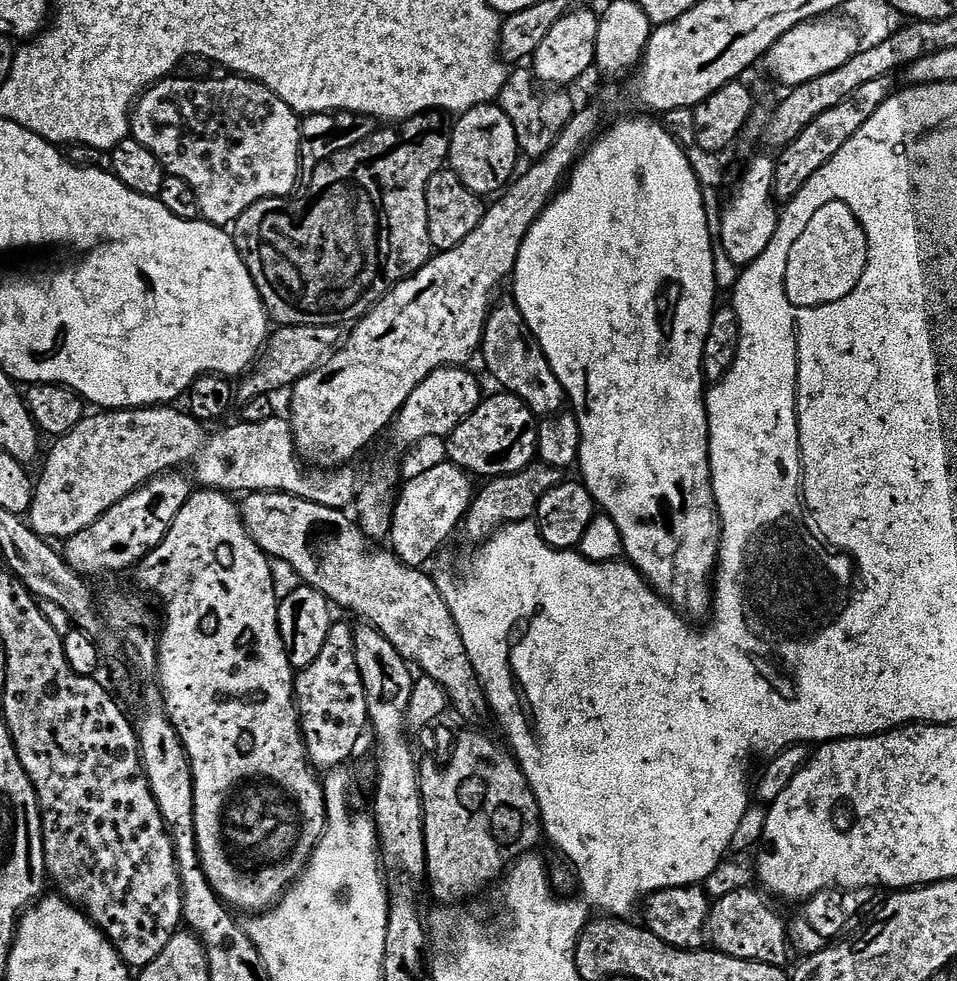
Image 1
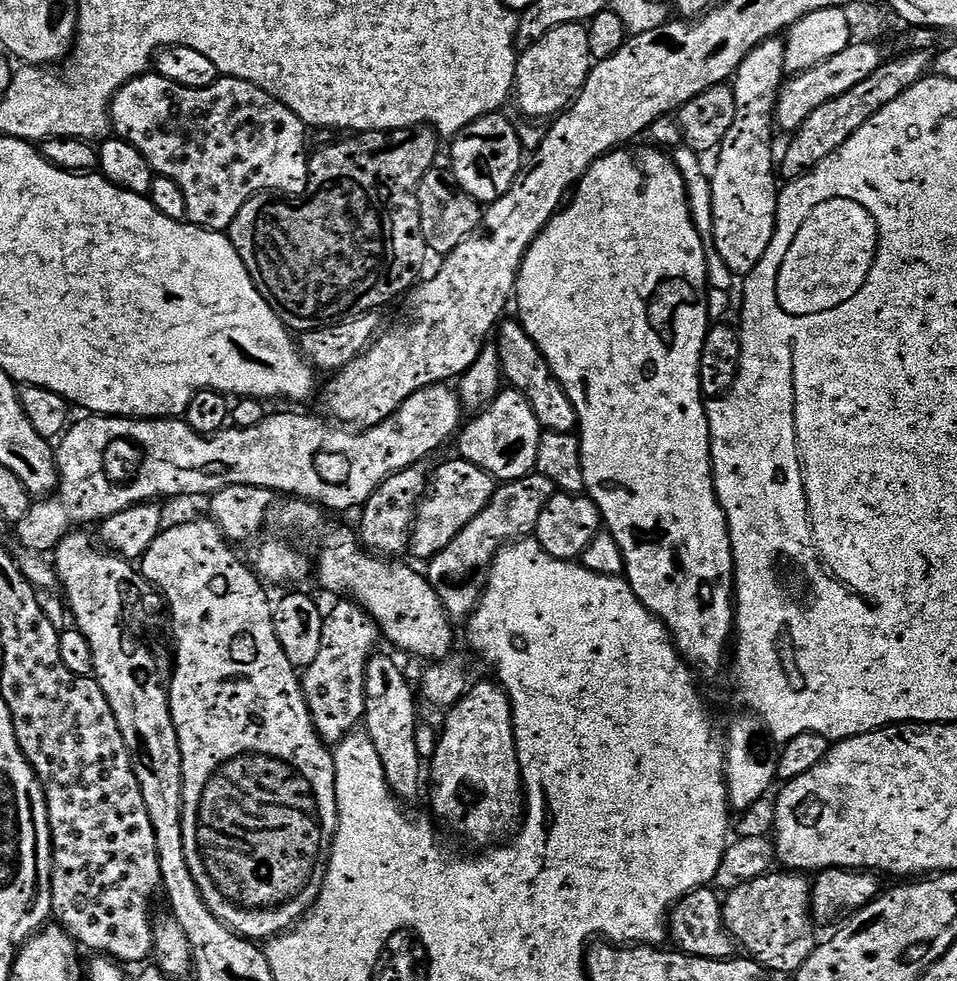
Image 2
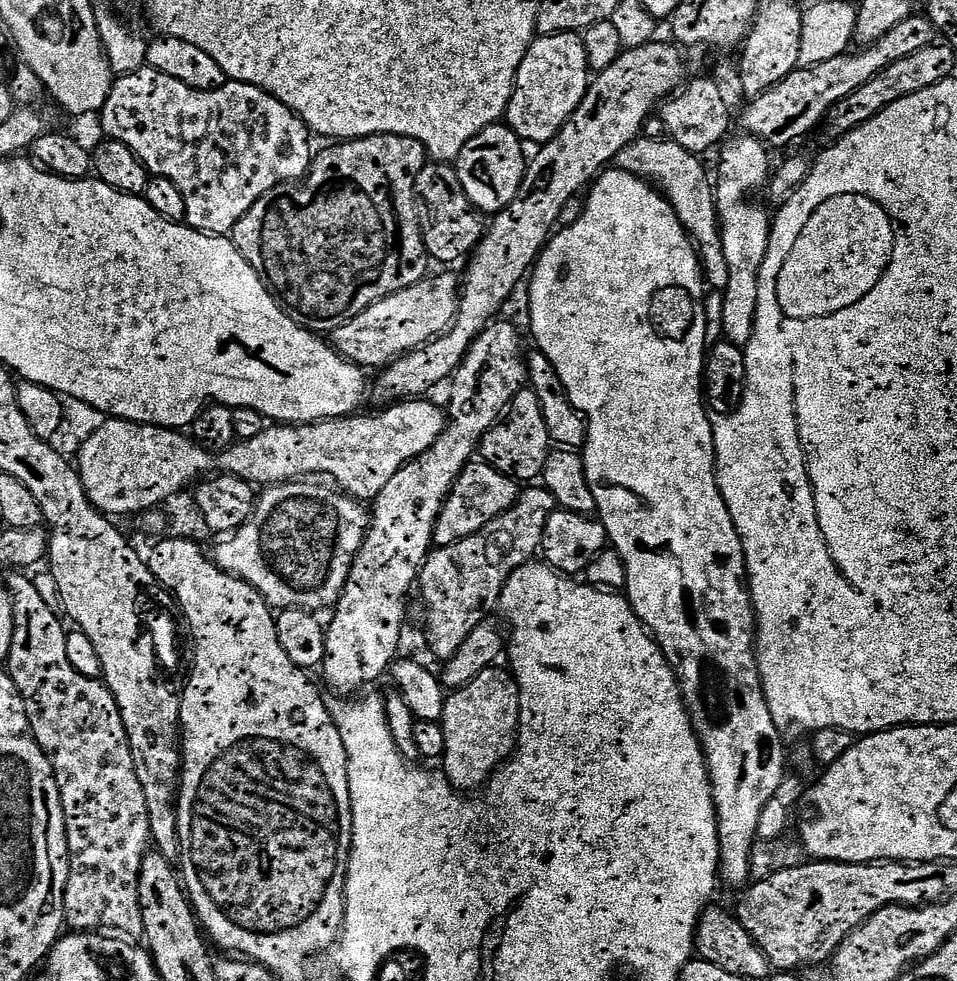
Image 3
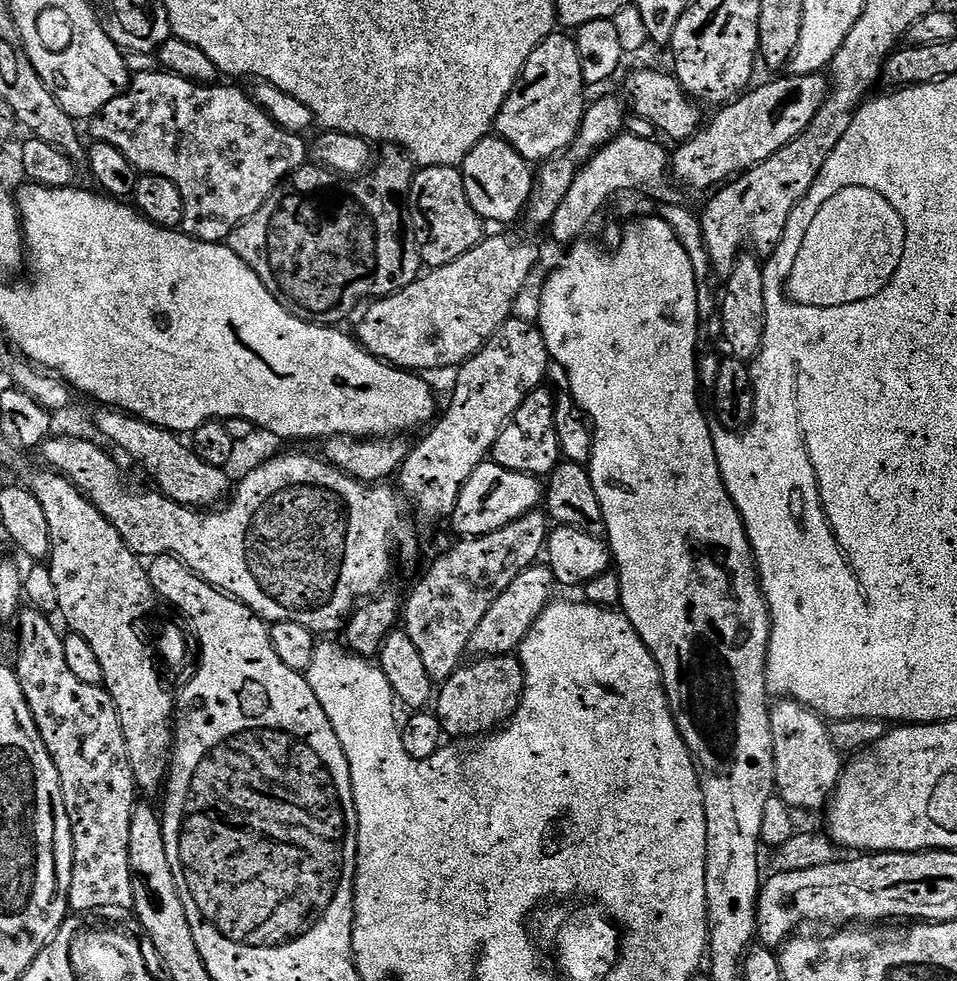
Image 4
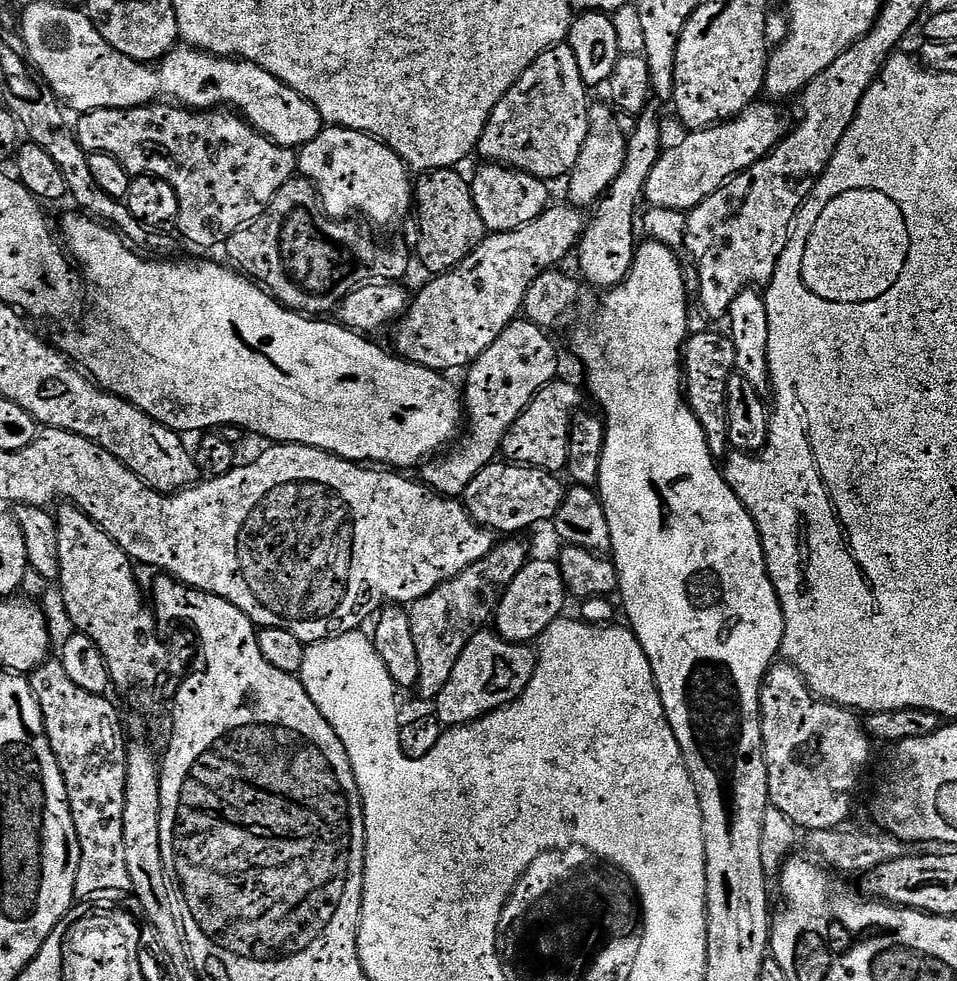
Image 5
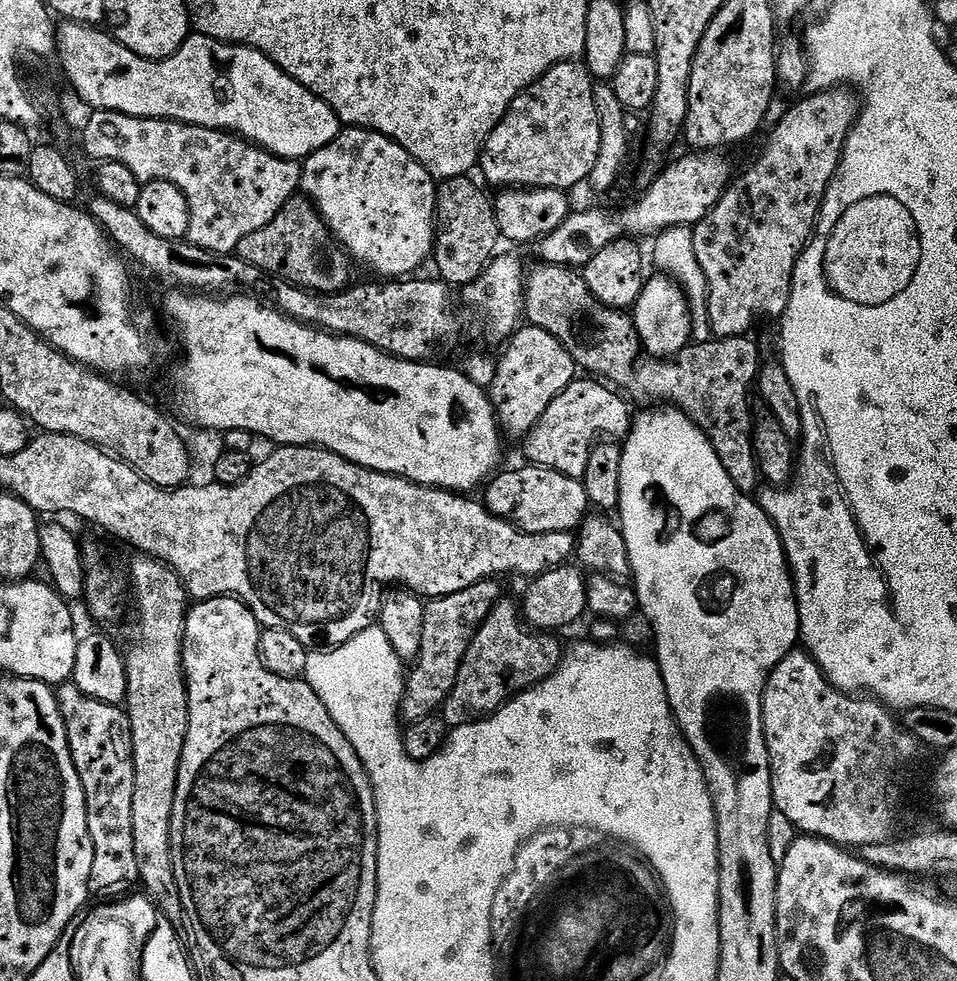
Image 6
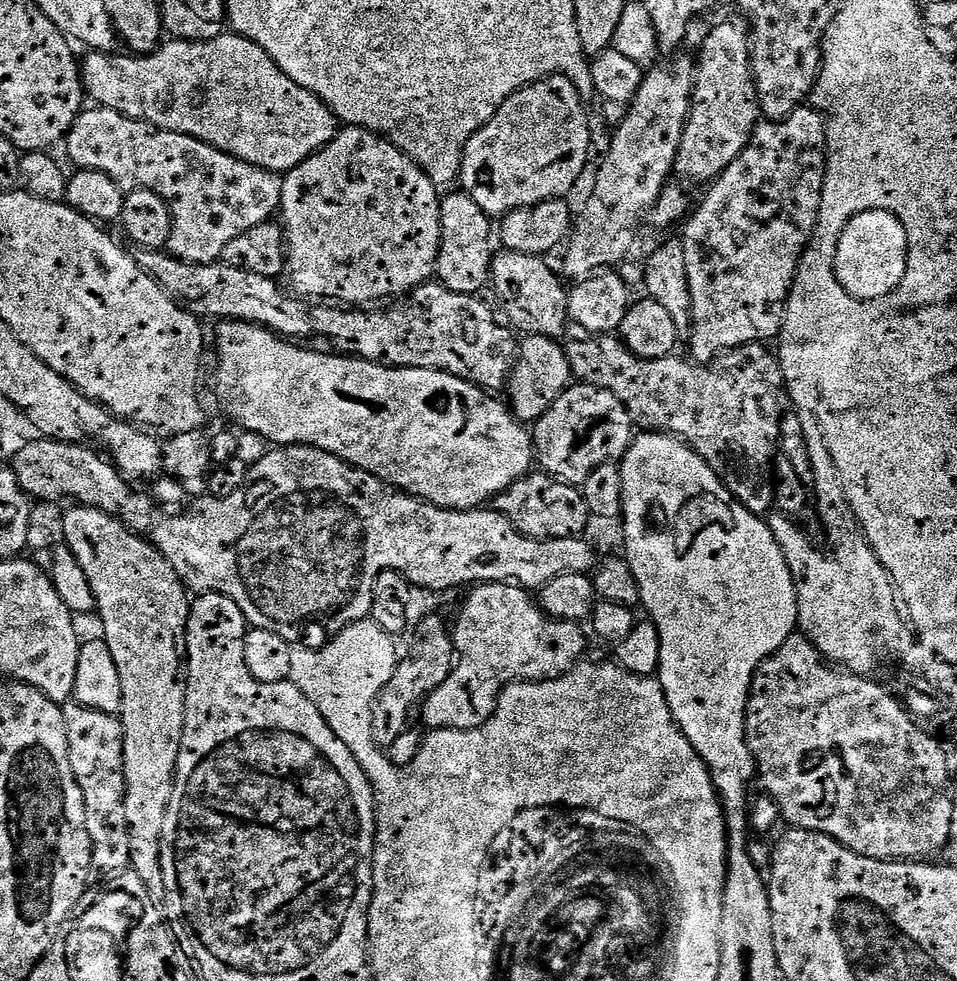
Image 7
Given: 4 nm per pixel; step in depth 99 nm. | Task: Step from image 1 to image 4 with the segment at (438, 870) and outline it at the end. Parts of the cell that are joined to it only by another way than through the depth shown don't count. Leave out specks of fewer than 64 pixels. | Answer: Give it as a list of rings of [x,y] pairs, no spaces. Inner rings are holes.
[[[515,655],[486,656],[471,662],[457,668],[452,677],[439,685],[434,700],[434,713],[449,737],[483,738],[497,731],[512,719],[524,696],[524,668]]]

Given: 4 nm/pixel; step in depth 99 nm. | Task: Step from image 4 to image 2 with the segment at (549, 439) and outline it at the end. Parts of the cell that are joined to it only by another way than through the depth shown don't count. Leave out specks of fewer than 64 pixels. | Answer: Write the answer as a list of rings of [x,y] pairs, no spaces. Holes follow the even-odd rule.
[[[511,386],[505,387],[473,416],[476,417],[469,424],[467,421],[458,432],[459,459],[469,460],[500,482],[517,480],[536,472],[542,429],[530,402],[521,392]]]

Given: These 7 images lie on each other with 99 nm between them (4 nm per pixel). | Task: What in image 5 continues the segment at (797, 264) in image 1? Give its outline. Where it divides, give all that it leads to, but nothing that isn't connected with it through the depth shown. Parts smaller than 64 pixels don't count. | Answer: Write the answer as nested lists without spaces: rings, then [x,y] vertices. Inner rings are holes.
[[[874,190],[841,192],[834,198],[834,202],[826,206],[826,210],[822,210],[814,226],[814,234],[810,234],[802,261],[802,278],[806,286],[818,294],[818,298],[826,298],[826,302],[857,304],[860,300],[880,295],[900,272],[908,243],[904,224],[905,219],[897,212],[890,198],[886,198],[886,194]]]

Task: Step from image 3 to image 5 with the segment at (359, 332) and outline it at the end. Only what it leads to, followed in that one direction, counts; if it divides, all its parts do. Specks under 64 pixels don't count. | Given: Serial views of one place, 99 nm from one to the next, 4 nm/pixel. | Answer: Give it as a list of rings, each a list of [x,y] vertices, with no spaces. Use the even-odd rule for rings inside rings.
[[[549,206],[541,216],[534,218],[534,222],[526,222],[526,226],[518,230],[485,235],[484,240],[457,268],[433,275],[429,279],[432,281],[417,296],[415,293],[411,297],[408,311],[395,321],[396,333],[392,336],[396,343],[395,355],[441,374],[451,373],[451,368],[464,370],[473,364],[491,346],[494,338],[498,338],[498,334],[502,334],[502,330],[506,330],[506,326],[521,315],[532,283],[544,272],[555,269],[559,260],[573,255],[586,227],[586,216],[579,207],[565,207]]]

